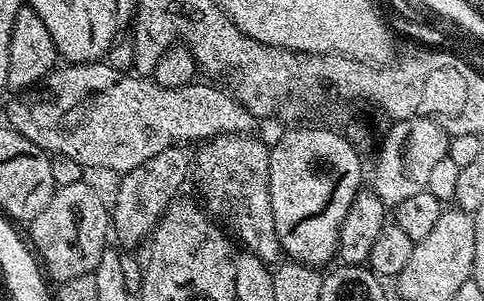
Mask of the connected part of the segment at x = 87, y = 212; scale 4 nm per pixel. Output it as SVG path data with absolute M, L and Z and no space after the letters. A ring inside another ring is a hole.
M82 179L79 183L54 188L51 203L28 222L27 229L28 240L44 272L60 283L93 273L99 267L99 259L107 247L105 240L111 237L111 209L100 191Z

